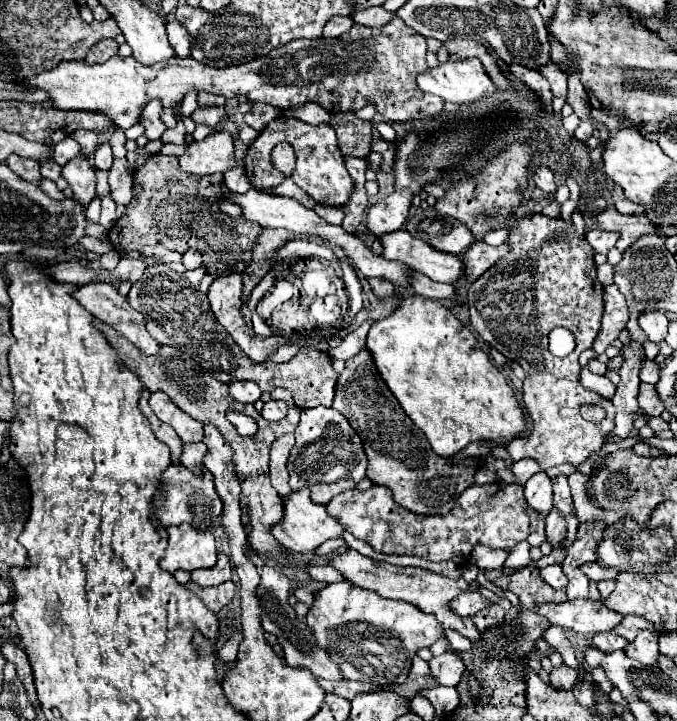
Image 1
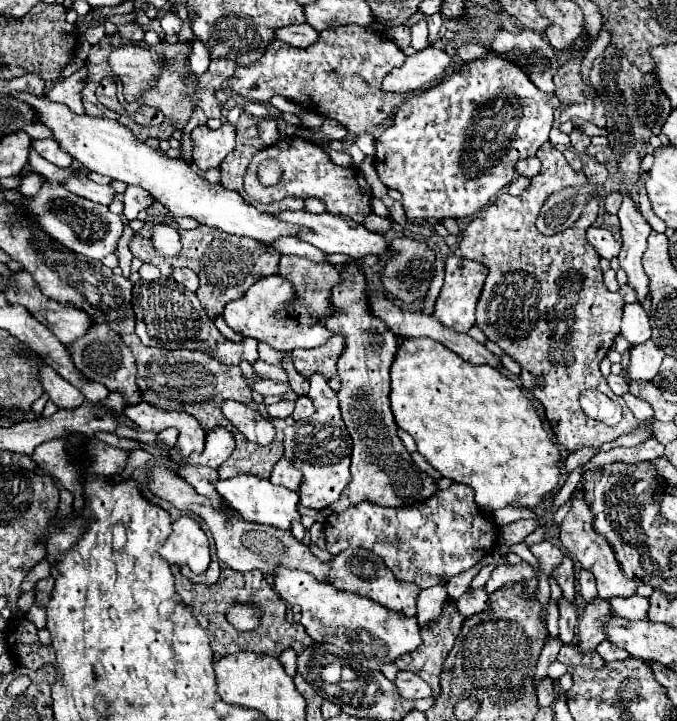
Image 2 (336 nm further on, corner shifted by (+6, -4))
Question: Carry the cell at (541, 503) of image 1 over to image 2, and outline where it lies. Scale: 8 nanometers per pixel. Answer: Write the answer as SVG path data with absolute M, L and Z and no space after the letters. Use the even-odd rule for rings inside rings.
M539 542L539 544L531 546L531 552L537 556L537 560L539 560L539 570L541 570L547 578L551 578L555 566L559 566L559 564L563 562L563 552L561 552L557 546L553 546L551 542Z

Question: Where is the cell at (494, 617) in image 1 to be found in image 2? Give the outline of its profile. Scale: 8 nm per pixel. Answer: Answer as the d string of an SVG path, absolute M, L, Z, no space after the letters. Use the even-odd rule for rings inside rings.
M475 588L475 590L469 590L465 592L459 600L457 600L457 608L459 612L469 618L473 614L479 614L483 610L487 610L487 602L489 602L489 596L485 592L485 588Z

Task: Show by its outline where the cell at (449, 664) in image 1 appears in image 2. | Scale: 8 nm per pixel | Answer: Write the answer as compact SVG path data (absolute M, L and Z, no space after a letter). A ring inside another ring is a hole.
M407 670L397 674L395 690L399 692L399 696L403 696L407 700L421 700L421 698L431 696L431 688L427 686L427 682L423 682L423 678L419 678L417 674L411 674Z

